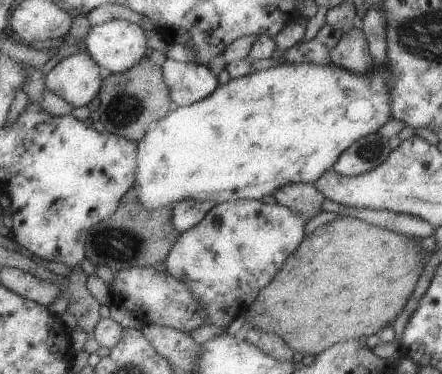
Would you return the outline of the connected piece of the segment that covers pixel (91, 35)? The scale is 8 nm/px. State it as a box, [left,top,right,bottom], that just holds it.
[84,19,148,74]

